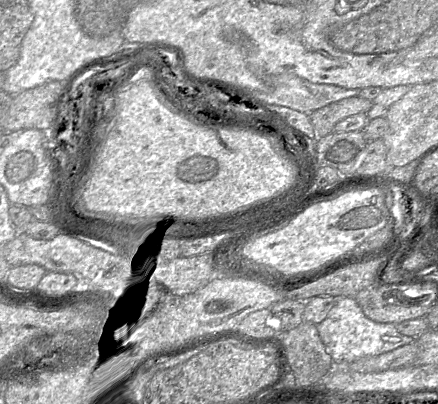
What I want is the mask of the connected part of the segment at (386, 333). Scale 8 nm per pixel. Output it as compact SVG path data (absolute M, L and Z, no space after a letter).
M341 297L336 299L336 303L329 311L327 317L321 323L316 325L319 336L327 353L333 359L334 364L351 363L360 358L376 356L413 342L414 339L412 337L403 335L396 329L396 324L379 323L369 319L354 297Z

